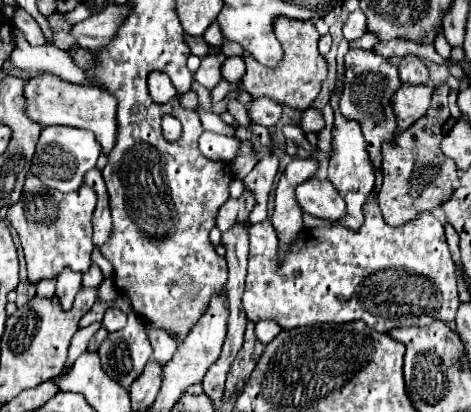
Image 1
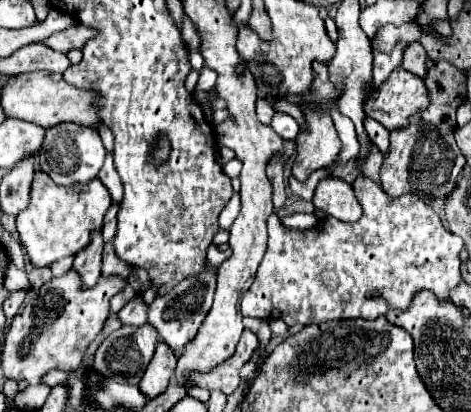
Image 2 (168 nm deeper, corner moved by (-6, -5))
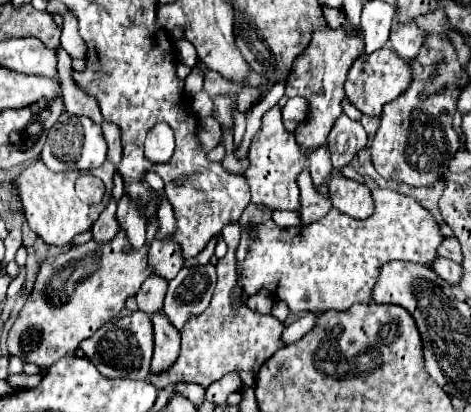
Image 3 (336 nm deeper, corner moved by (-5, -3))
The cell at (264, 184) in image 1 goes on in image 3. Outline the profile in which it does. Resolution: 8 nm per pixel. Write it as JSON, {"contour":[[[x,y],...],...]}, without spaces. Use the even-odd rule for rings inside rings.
{"contour":[[[273,107],[263,115],[263,125],[257,131],[251,149],[249,149],[249,169],[247,169],[247,181],[251,187],[251,203],[255,205],[267,205],[271,209],[299,209],[299,187],[297,187],[297,175],[303,169],[311,171],[313,183],[321,185],[331,177],[333,165],[329,159],[327,147],[319,147],[319,151],[313,151],[311,157],[301,155],[299,145],[293,137],[293,133],[285,131],[281,123],[281,109]]]}

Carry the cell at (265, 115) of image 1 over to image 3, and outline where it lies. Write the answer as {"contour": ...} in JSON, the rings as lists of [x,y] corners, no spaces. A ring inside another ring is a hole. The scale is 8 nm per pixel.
{"contour":[[[289,99],[283,107],[283,125],[285,125],[285,129],[295,131],[297,123],[305,121],[305,111],[307,111],[305,99]]]}

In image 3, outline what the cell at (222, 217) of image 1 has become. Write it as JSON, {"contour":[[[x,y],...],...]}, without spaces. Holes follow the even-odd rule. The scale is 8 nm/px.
{"contour":[[[239,221],[223,227],[221,235],[229,251],[223,259],[217,261],[219,279],[211,305],[197,319],[189,319],[189,323],[185,323],[185,327],[181,329],[181,355],[175,361],[175,365],[169,371],[163,371],[161,375],[149,375],[149,381],[157,389],[163,389],[169,383],[197,383],[201,387],[209,387],[213,381],[221,379],[225,373],[235,369],[239,371],[245,385],[253,385],[253,375],[259,371],[259,365],[265,363],[265,359],[269,359],[277,349],[283,347],[279,339],[283,325],[273,315],[253,313],[245,305],[241,307],[239,313],[235,313],[233,307],[229,307],[229,291],[233,289],[237,277],[235,249],[239,243],[239,233],[241,233]]]}

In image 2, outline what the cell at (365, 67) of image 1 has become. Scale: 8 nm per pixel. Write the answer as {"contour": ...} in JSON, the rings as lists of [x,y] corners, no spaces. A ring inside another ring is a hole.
{"contour":[[[408,21],[400,27],[384,25],[376,39],[372,41],[374,53],[374,69],[372,69],[372,85],[382,85],[386,77],[400,67],[402,53],[410,41],[418,41],[424,33],[424,27],[418,21]]]}

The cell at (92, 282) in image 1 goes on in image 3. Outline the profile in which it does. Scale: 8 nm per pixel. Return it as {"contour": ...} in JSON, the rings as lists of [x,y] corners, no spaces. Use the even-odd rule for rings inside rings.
{"contour":[[[123,195],[123,199],[117,205],[117,219],[119,219],[117,221],[119,229],[125,231],[131,247],[133,249],[143,247],[145,245],[145,229],[147,229],[145,219],[139,215],[137,205],[127,195]]]}

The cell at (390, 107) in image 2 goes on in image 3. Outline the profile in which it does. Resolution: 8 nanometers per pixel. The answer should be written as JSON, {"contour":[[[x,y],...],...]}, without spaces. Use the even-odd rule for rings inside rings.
{"contour":[[[383,47],[371,55],[361,55],[353,63],[353,67],[349,69],[347,81],[345,81],[345,91],[347,91],[347,99],[363,115],[381,117],[383,105],[401,97],[409,89],[411,81],[413,81],[413,75],[411,75],[409,63],[405,63],[405,59],[401,59],[391,47]]]}

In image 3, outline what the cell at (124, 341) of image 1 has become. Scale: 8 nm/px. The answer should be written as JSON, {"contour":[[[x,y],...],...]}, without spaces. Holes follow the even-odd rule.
{"contour":[[[141,311],[125,315],[113,323],[101,327],[95,335],[81,343],[85,357],[97,365],[97,369],[105,377],[119,377],[119,379],[145,379],[149,375],[149,363],[153,355],[153,325],[151,317]]]}

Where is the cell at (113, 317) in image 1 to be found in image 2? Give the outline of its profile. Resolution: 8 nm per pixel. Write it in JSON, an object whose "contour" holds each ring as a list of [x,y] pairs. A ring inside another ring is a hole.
{"contour":[[[134,295],[134,299],[130,299],[126,307],[122,307],[118,317],[122,319],[122,323],[140,327],[146,323],[146,309],[148,309],[148,303],[142,299],[142,295]]]}

